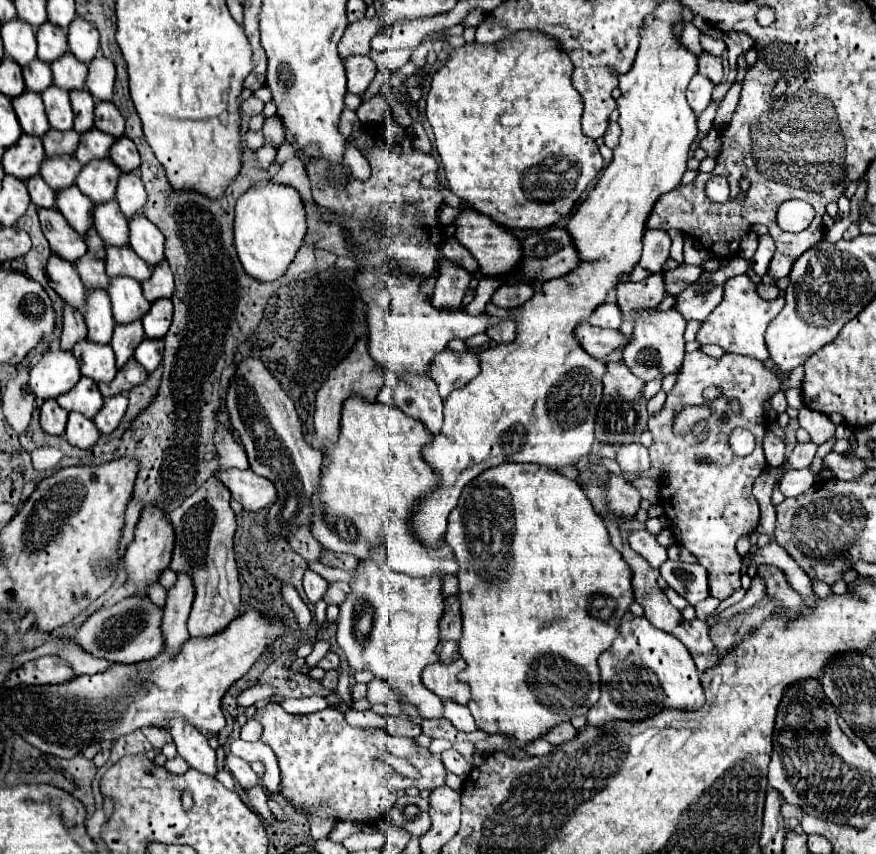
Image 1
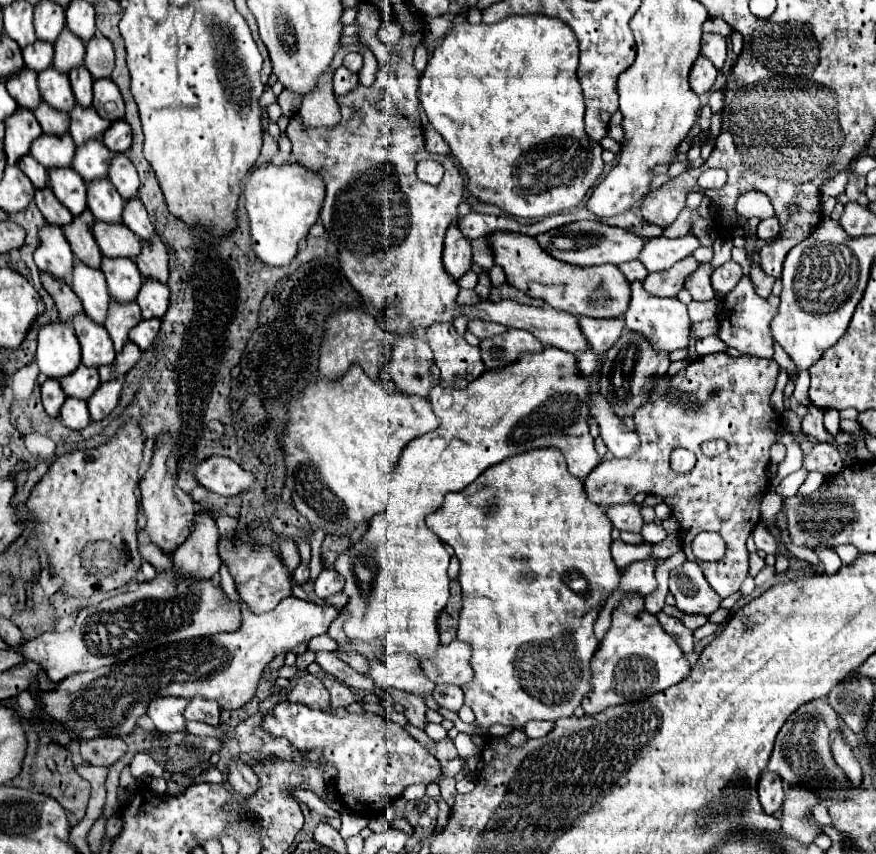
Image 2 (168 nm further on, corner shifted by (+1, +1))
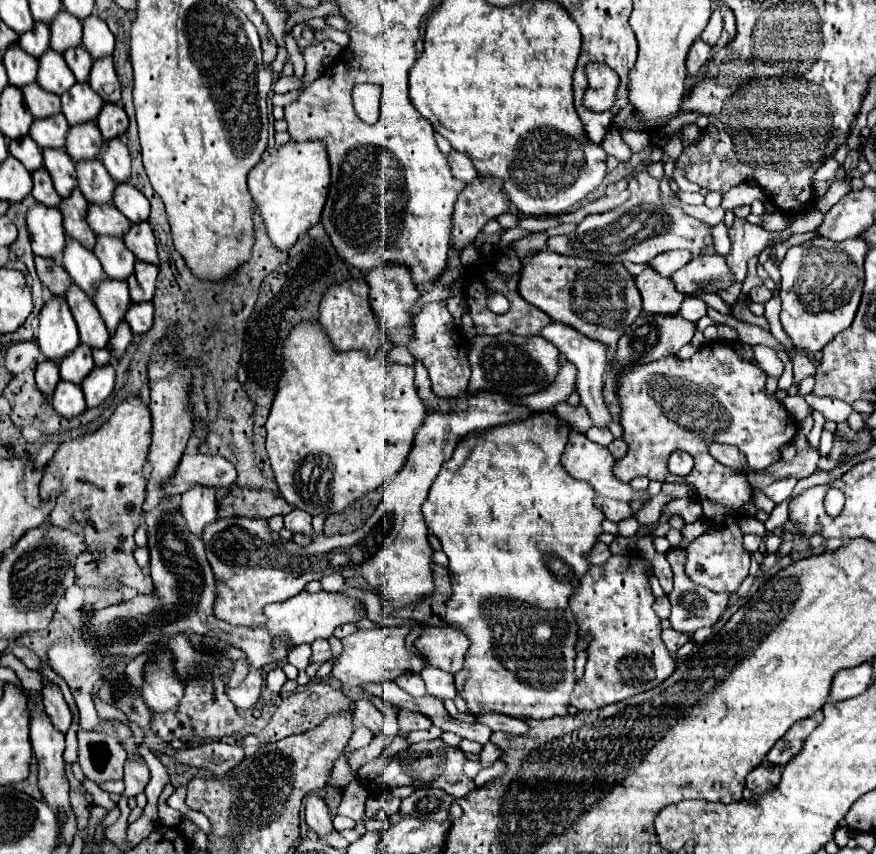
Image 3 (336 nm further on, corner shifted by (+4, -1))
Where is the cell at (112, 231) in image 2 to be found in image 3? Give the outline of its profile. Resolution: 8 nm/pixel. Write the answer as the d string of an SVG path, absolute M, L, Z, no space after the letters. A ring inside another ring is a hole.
M91 205L87 211L87 223L95 235L109 235L123 239L129 231L127 217L109 205Z

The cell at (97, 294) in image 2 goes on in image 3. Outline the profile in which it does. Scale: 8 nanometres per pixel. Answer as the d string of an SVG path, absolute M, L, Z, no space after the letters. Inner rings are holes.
M69 239L65 251L63 251L63 267L71 275L71 281L85 291L87 297L95 297L95 291L99 283L105 279L103 267L93 255L93 251L85 249L81 243L75 243Z

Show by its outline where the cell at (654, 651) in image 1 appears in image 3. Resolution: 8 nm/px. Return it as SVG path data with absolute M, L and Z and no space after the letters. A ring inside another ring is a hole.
M613 555L605 565L593 565L587 575L581 579L579 591L571 599L571 611L581 627L583 633L591 633L593 641L589 643L589 659L585 667L585 675L577 681L571 705L577 707L579 711L595 711L601 709L609 703L617 703L623 699L629 699L637 693L649 691L663 683L675 669L677 663L667 651L665 643L661 643L661 619L653 611L653 593L647 581L647 571L651 569L651 563L645 561L639 555Z

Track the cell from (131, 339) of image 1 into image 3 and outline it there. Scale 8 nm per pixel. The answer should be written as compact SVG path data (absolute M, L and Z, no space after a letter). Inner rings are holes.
M101 281L97 293L95 293L95 305L107 325L109 335L115 335L117 325L125 319L125 311L131 305L127 283L123 281Z

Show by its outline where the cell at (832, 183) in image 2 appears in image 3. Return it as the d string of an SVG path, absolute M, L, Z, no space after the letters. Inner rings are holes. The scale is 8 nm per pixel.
M829 157L829 159L819 167L819 171L813 175L813 181L833 181L835 175L837 175L837 169L839 169L839 163L837 163L833 157Z

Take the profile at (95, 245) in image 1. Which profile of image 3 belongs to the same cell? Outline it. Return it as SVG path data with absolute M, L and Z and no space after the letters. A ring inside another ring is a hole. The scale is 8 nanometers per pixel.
M75 189L69 199L61 201L59 211L63 213L63 227L65 227L67 237L83 243L89 251L93 251L97 237L95 237L95 233L89 229L89 225L85 221L85 217L87 217L87 205L89 203L81 195L81 191Z

